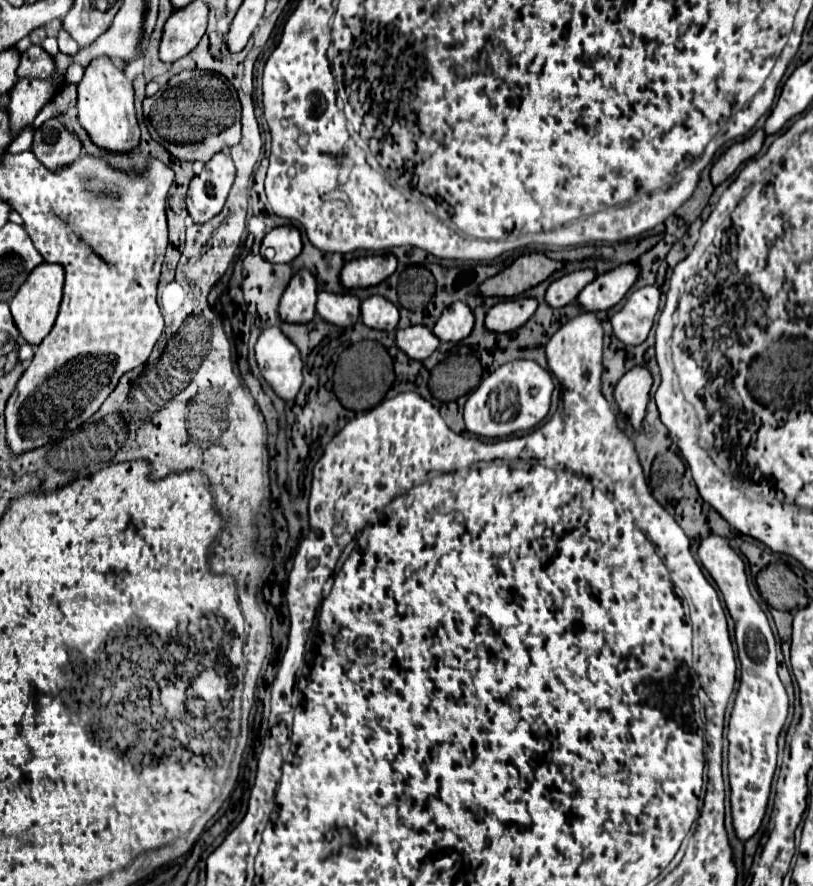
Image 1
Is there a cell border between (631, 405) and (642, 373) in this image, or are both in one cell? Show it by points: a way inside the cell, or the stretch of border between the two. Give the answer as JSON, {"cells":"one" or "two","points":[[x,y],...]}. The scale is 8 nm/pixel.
{"cells":"one","points":[[638,389]]}

